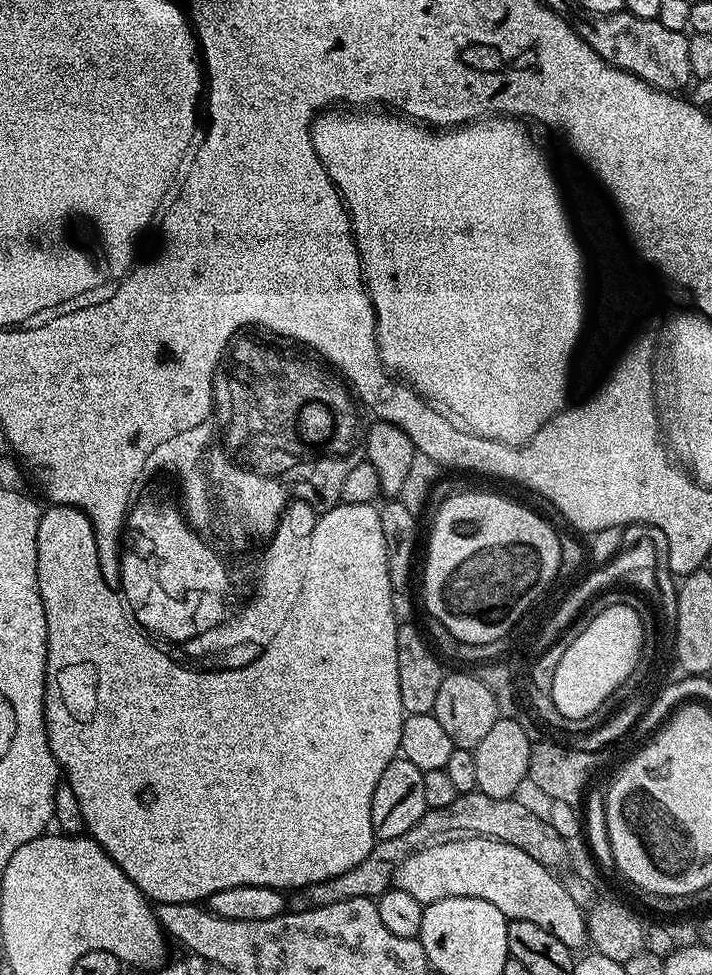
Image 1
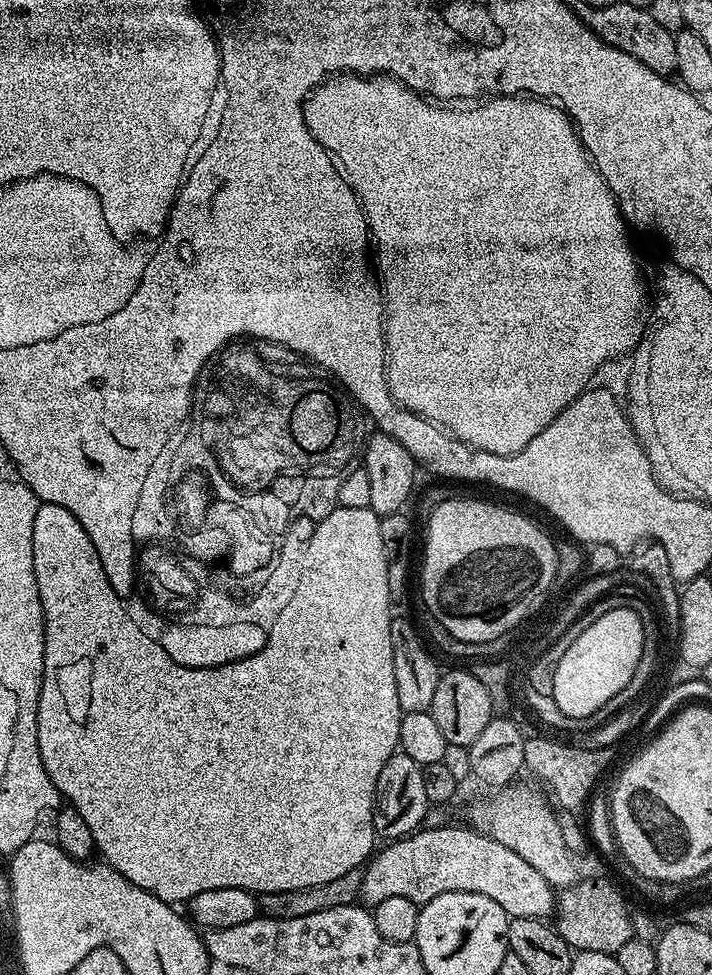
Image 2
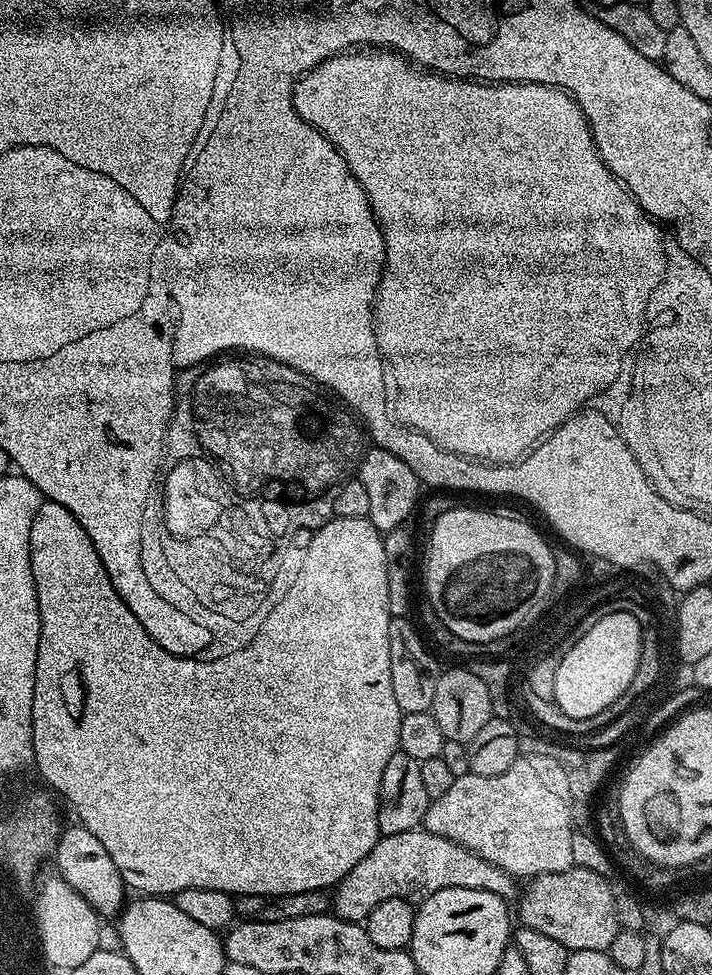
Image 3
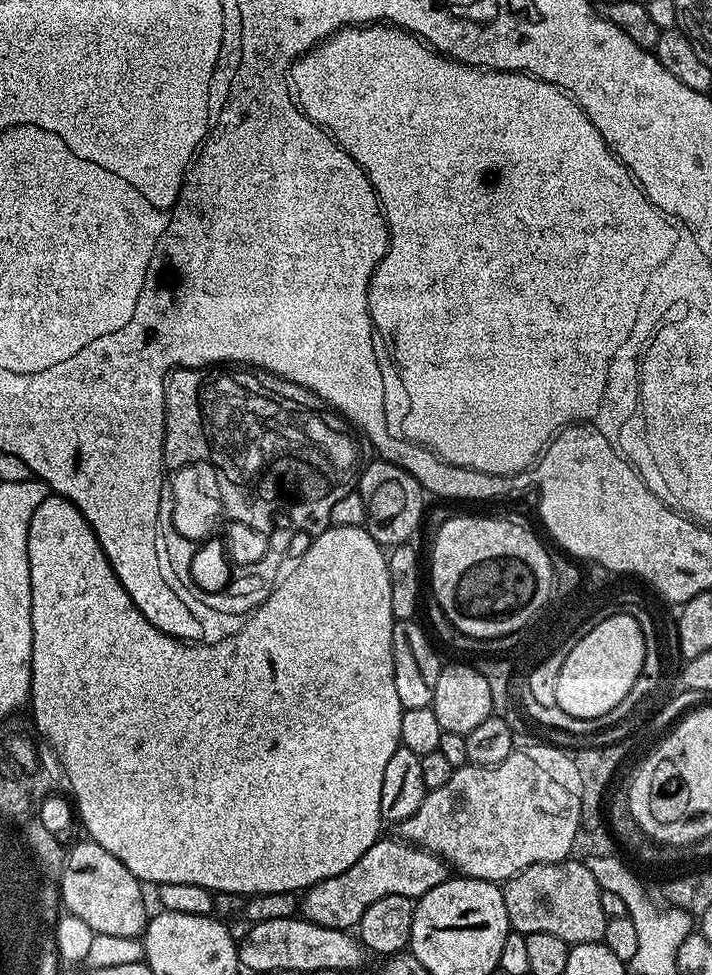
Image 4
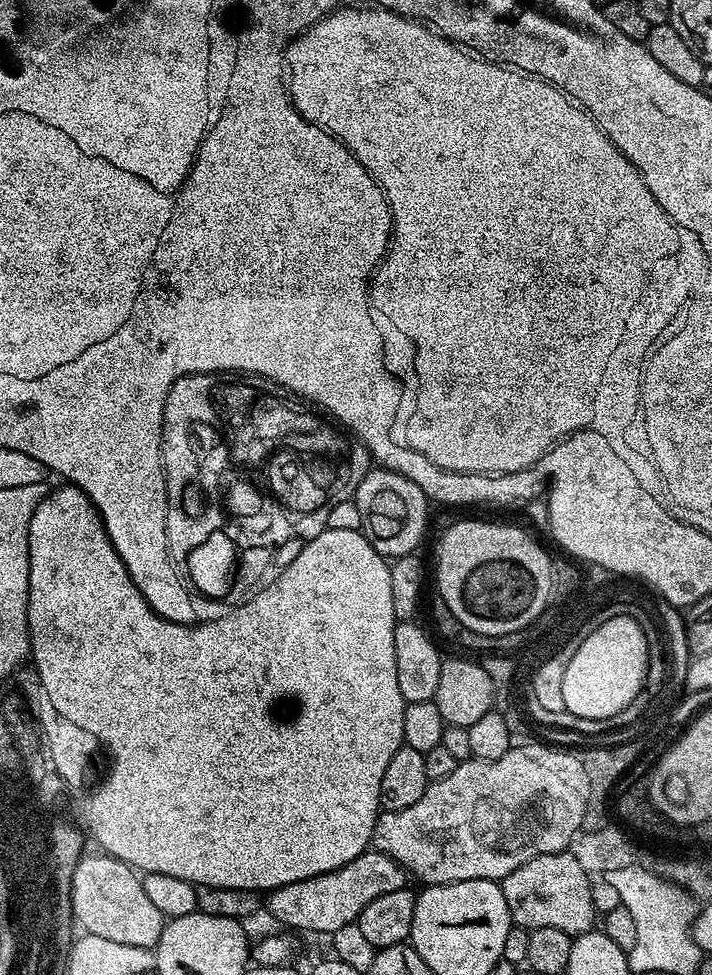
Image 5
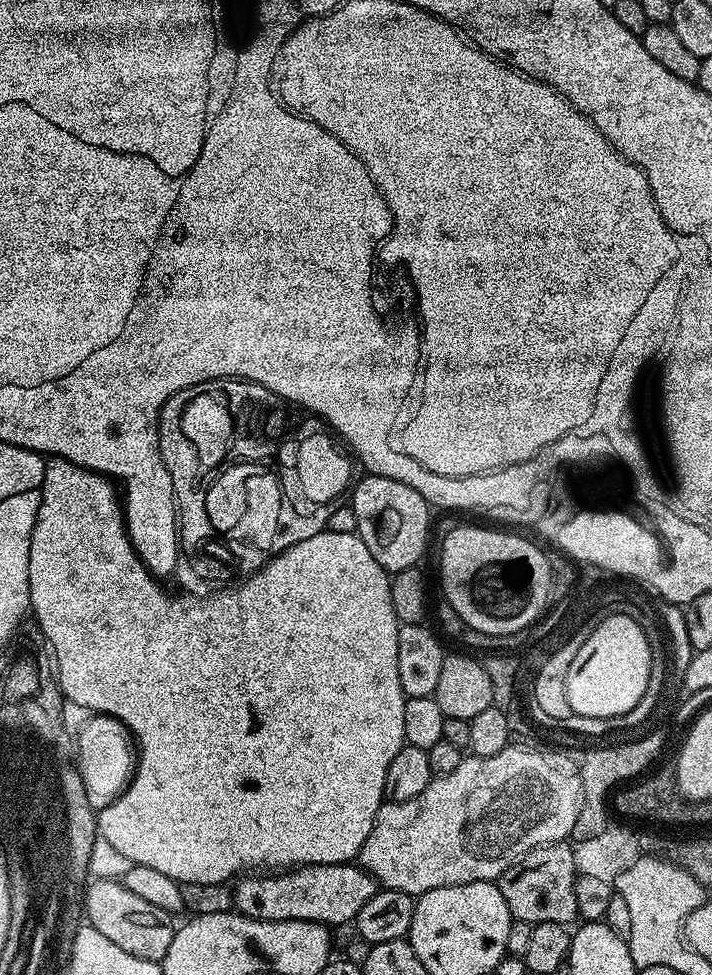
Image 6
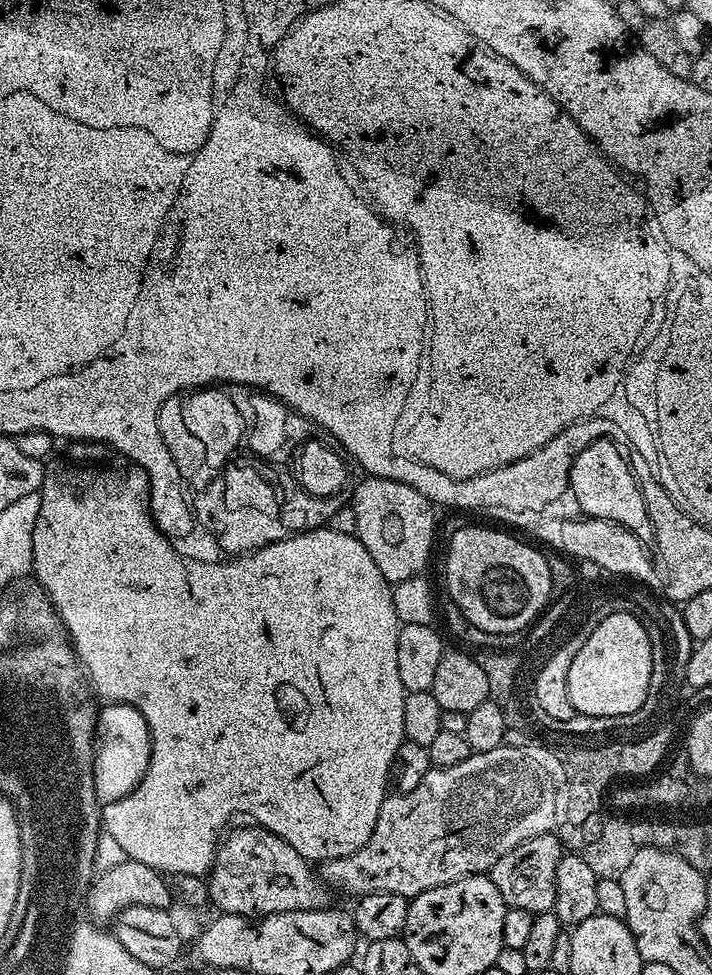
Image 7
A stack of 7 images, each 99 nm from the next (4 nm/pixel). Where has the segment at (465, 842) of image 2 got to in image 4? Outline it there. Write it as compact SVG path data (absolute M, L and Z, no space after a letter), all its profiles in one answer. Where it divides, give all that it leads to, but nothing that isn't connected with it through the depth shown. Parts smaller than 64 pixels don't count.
M403 838L377 840L350 870L342 870L342 874L334 874L334 878L326 878L313 888L307 889L302 896L303 919L327 928L352 930L359 925L362 914L378 898L386 898L390 894L402 894L415 901L425 896L434 886L449 879L449 865L440 856L427 852L417 844L409 844Z

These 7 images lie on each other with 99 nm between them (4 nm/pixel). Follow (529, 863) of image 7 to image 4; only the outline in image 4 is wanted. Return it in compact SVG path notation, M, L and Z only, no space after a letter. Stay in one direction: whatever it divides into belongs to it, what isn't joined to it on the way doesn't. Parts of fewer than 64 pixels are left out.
M576 858L535 864L518 875L512 876L503 885L506 914L511 931L521 934L554 934L567 944L599 944L606 934L609 916L602 910L602 898L598 882L594 882L594 874L590 874L587 863Z

